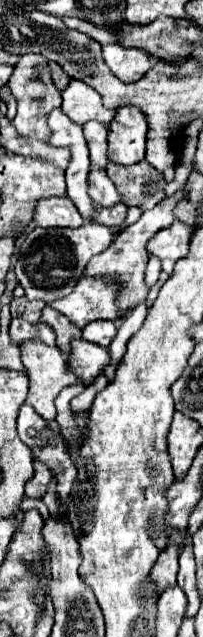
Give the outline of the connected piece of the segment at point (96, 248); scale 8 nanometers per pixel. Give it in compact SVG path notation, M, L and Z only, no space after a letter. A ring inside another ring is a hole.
M84 223L78 229L42 229L36 227L32 233L28 233L18 249L18 261L16 261L16 277L18 283L26 291L26 299L42 299L48 305L56 299L66 297L78 279L82 279L86 263L102 253L110 243L114 235L106 225L100 223Z

